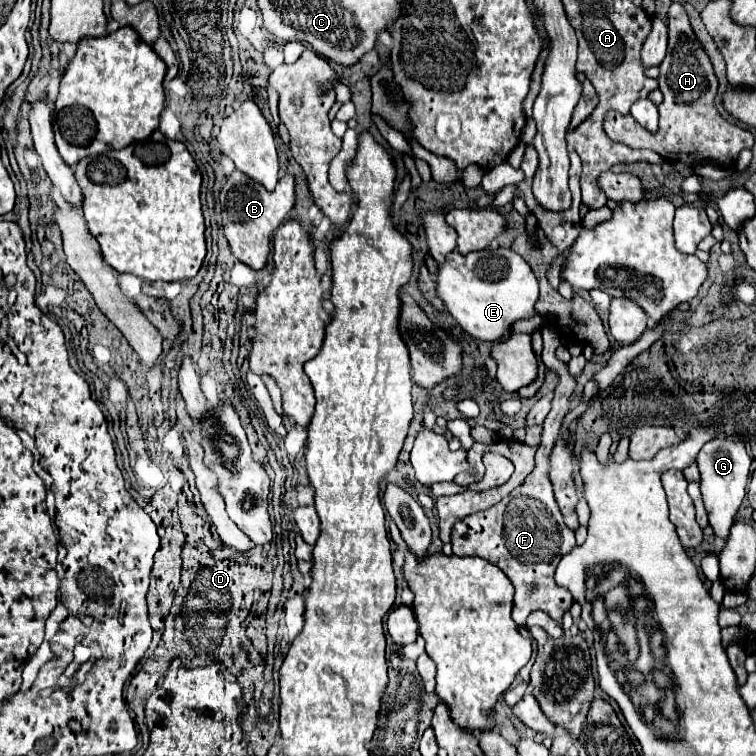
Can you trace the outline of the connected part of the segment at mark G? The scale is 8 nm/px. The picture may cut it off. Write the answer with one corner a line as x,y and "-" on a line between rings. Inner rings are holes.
719,435
711,439
709,443
705,443
705,447
699,451
697,465
701,471
701,493
703,493
703,503
709,515
709,523
715,535
725,539
729,537
733,517
745,497
745,487
747,487
749,471
751,471
751,457
741,439

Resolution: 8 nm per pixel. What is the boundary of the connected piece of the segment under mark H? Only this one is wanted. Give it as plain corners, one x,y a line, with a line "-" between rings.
681,3
669,5
667,19
669,19
669,47
667,57
659,65
661,75
657,79
659,89
665,95
663,103
659,105
659,131
651,135
647,129
639,127
630,114
622,115
617,111
611,111
611,115
607,115
605,119
607,135
613,141
625,143
633,149
651,149
659,153
663,159
681,161
687,167
695,167
703,161
733,167
741,149
753,147
753,135
747,129
741,129
739,125
731,125
717,113
713,101
719,83
707,53
701,49
697,37
693,35
693,29

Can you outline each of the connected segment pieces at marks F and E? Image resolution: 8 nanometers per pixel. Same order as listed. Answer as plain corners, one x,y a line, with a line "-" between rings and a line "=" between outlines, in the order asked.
547,325
543,329
541,361
557,375
557,387
553,391
551,413
547,415
547,419
543,423
543,435
541,435
541,445
539,445
537,457
535,457
537,465
535,465
533,473
507,499
499,501
497,505
493,505
485,511
463,517
461,521
457,521
453,525
453,531
451,531
451,545
453,545
455,555
459,555
459,557
475,555
475,557
487,559
489,563
499,567
509,577
509,581
515,587
513,621
519,627
525,625
527,615
535,609
541,609
547,615
551,615
555,621
561,621
563,613
573,603
571,593
565,587
559,587
553,577
559,559
575,547
575,531
571,531
565,525
563,515
561,515
557,501
553,497
551,481
547,477
547,459
549,459
551,447
555,445
555,439
559,437
561,419
565,417
565,413
569,413
569,397
575,389
575,377
569,373
567,363
557,359
557,355
555,355
557,345
559,345
559,337
557,337
555,329
551,325
=
511,247
483,249
469,255
453,251
437,273
437,295
445,301
453,319
475,339
495,343
511,335
511,325
535,315
539,297
537,277
521,255

